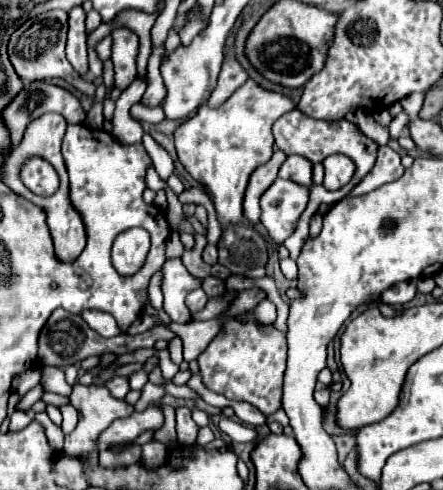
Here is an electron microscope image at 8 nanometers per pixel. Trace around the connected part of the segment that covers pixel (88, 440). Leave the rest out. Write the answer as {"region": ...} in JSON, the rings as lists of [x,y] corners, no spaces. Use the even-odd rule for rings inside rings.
{"region":[[[77,383],[73,387],[73,393],[71,393],[71,403],[79,411],[79,423],[77,423],[77,427],[75,427],[75,431],[71,435],[65,435],[65,453],[67,455],[73,455],[73,457],[81,457],[83,453],[97,453],[97,439],[99,439],[99,435],[115,419],[127,417],[127,415],[133,413],[133,407],[131,405],[127,405],[121,399],[111,397],[111,393],[107,391],[107,387],[103,387],[103,385],[85,387],[85,385]]]}

